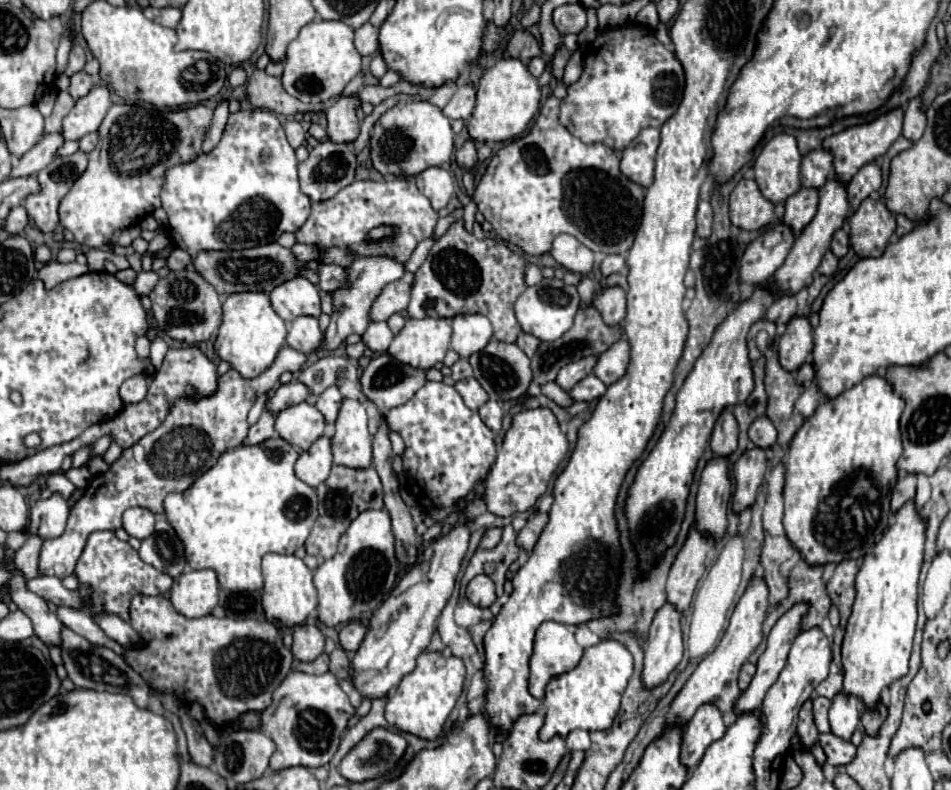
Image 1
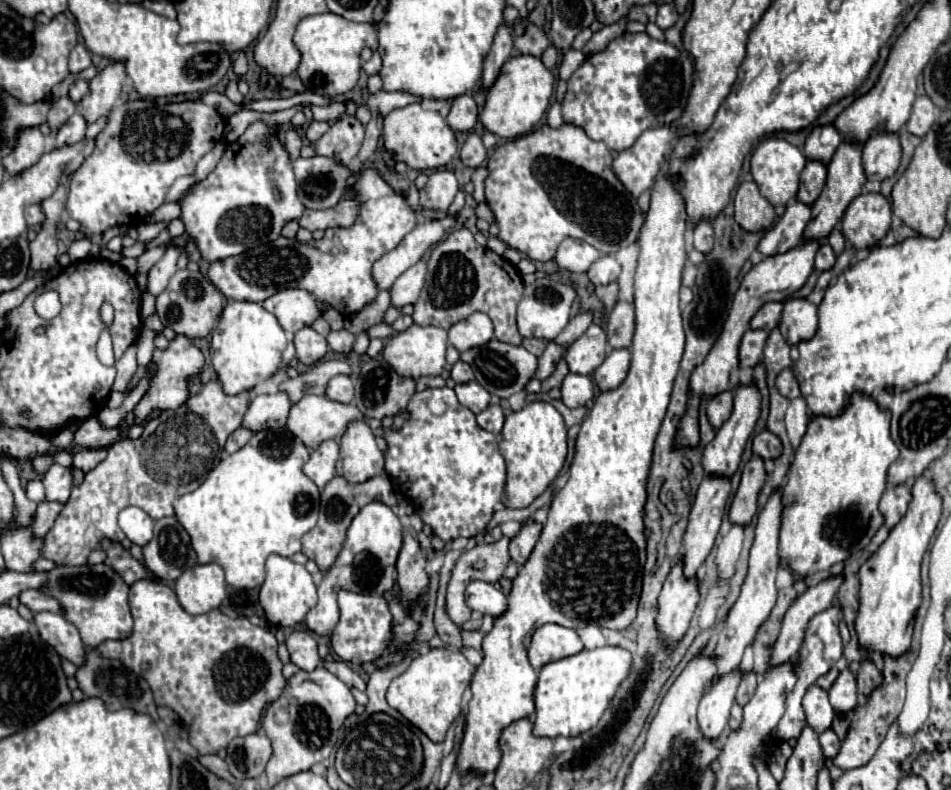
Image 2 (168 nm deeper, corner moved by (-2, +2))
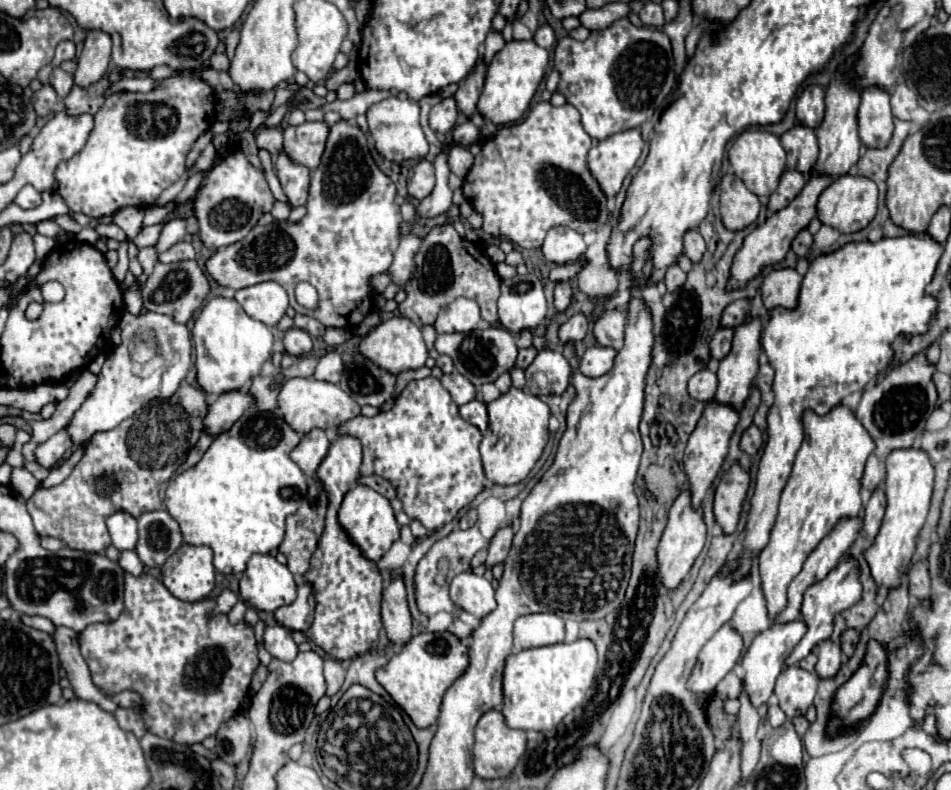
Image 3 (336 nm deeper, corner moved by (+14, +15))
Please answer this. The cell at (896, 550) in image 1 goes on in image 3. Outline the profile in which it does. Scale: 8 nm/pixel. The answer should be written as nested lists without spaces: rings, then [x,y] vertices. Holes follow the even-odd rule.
[[[900,448],[890,452],[890,456],[886,458],[886,484],[884,484],[884,492],[888,500],[886,516],[878,536],[874,538],[872,546],[864,554],[878,586],[886,586],[886,588],[898,586],[902,574],[908,570],[912,554],[916,550],[918,534],[928,516],[932,486],[934,486],[934,466],[924,450]]]

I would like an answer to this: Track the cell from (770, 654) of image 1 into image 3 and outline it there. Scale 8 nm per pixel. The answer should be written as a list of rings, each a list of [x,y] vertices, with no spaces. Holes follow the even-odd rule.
[[[840,518],[840,522],[834,526],[834,530],[810,552],[810,556],[806,558],[800,574],[792,580],[792,584],[788,586],[788,606],[786,610],[774,620],[776,624],[786,624],[788,620],[798,620],[800,618],[800,608],[802,608],[802,596],[806,592],[808,586],[812,586],[816,580],[822,580],[836,564],[838,560],[850,550],[850,546],[854,544],[854,540],[860,536],[860,530],[862,530],[862,518]]]

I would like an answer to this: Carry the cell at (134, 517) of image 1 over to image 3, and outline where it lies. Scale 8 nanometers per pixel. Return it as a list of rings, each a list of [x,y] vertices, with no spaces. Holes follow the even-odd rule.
[[[116,512],[108,518],[108,532],[112,536],[112,544],[122,550],[134,550],[138,542],[138,530],[136,520],[124,512]]]

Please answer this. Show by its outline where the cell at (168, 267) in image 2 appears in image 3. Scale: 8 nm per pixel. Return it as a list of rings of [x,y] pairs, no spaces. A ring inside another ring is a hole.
[[[172,218],[172,220],[166,222],[166,226],[164,226],[164,230],[162,230],[162,236],[160,236],[158,244],[156,244],[156,250],[158,250],[158,252],[168,250],[170,246],[182,242],[184,236],[186,236],[186,220],[182,220],[182,218]]]

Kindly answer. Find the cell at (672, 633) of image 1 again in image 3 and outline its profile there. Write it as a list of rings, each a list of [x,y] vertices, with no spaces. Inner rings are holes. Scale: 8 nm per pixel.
[[[682,490],[680,496],[674,500],[674,504],[670,506],[670,514],[668,514],[668,526],[662,534],[660,540],[660,552],[658,552],[658,564],[660,564],[660,576],[664,580],[664,584],[668,588],[676,588],[684,576],[690,572],[696,556],[700,554],[700,550],[704,548],[704,540],[706,540],[706,524],[704,524],[704,516],[700,512],[700,508],[692,506],[692,498],[690,498],[690,490]]]

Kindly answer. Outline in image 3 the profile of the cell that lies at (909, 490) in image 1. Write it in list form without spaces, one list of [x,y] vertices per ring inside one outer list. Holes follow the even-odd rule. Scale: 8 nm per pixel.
[[[878,488],[872,492],[872,498],[864,508],[864,532],[866,532],[868,540],[876,538],[884,512],[886,512],[886,496],[884,496],[884,490]]]

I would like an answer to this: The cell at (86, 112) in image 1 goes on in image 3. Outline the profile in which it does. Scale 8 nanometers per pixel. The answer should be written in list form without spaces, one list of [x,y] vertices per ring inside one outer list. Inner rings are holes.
[[[90,30],[84,40],[84,50],[78,58],[78,70],[74,72],[74,84],[86,88],[106,74],[110,64],[112,40],[102,30]]]

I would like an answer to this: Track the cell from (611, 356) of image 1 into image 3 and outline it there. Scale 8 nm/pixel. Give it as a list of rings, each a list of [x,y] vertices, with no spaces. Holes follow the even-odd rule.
[[[604,346],[588,348],[580,360],[580,372],[590,378],[604,376],[612,368],[614,356],[616,356],[614,348],[604,348]]]

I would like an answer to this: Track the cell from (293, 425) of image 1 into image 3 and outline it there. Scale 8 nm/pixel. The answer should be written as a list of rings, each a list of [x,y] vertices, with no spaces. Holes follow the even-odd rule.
[[[314,376],[286,380],[278,396],[278,406],[284,414],[284,420],[288,420],[288,424],[300,434],[308,434],[312,428],[336,428],[338,424],[360,414],[360,406],[338,384],[320,382],[314,380]]]

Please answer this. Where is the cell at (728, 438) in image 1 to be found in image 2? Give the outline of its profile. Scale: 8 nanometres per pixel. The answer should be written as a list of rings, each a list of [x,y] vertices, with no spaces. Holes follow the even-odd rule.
[[[720,393],[708,401],[706,409],[708,421],[712,423],[714,429],[720,429],[720,425],[732,415],[732,393]]]

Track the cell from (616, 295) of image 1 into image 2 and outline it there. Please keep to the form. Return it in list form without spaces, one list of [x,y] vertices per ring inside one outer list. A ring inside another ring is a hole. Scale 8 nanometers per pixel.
[[[618,301],[608,315],[608,343],[614,349],[630,347],[634,333],[634,307],[628,301]]]

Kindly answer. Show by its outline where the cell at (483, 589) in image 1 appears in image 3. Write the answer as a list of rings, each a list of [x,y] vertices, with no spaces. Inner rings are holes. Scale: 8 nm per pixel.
[[[462,572],[452,580],[450,600],[478,620],[496,608],[492,584],[474,572]]]

